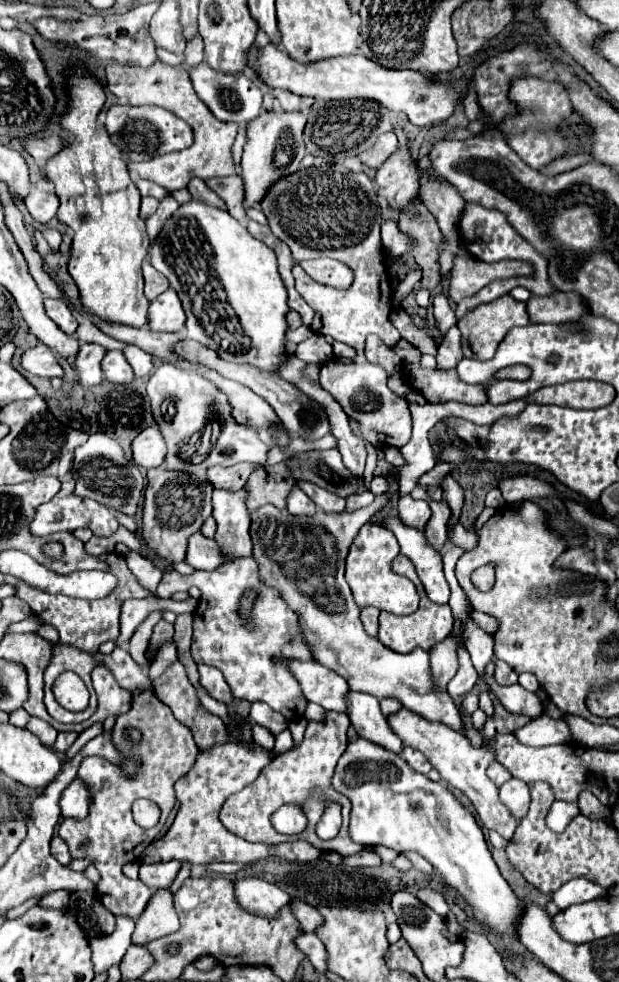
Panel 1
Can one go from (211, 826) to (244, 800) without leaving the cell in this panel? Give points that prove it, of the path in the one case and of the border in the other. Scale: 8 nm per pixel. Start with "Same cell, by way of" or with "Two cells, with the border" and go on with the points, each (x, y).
Two cells, with the border (258, 776), (254, 783), (251, 783), (237, 794), (230, 796), (222, 806), (219, 815), (219, 819), (224, 823), (224, 826), (231, 833), (242, 838)

